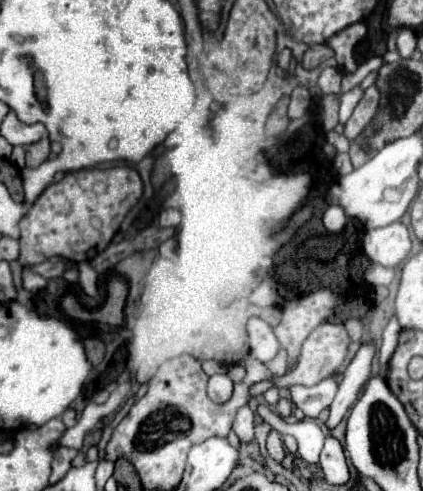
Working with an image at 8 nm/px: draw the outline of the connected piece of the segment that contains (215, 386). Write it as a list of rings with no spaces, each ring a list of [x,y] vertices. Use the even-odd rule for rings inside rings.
[[[212,375],[208,381],[208,397],[214,403],[226,403],[232,397],[234,383],[228,375]]]

